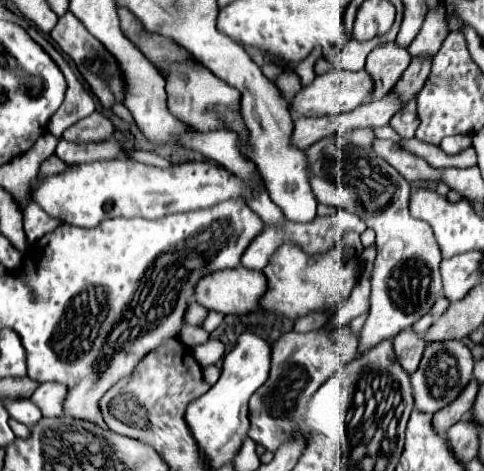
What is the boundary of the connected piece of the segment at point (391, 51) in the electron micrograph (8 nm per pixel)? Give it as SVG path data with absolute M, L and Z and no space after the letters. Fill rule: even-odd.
M387 42L371 50L365 68L375 80L373 98L381 98L385 92L389 92L395 86L397 78L403 74L403 70L409 66L409 62L411 54L407 52L407 48L395 42Z

